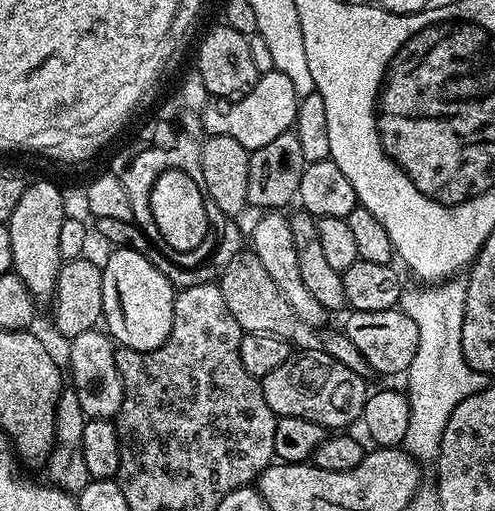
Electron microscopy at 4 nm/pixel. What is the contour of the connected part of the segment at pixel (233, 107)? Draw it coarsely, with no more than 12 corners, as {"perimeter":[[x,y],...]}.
{"perimeter":[[274,69],[245,94],[209,100],[209,134],[252,152],[294,129],[291,80]]}

